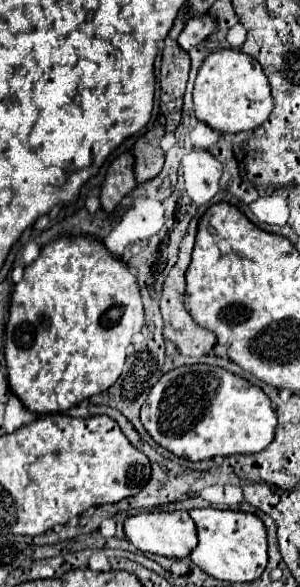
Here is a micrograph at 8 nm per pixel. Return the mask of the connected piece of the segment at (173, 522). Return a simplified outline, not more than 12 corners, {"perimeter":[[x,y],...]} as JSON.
{"perimeter":[[187,511],[125,519],[125,539],[143,553],[187,557],[197,545]]}

